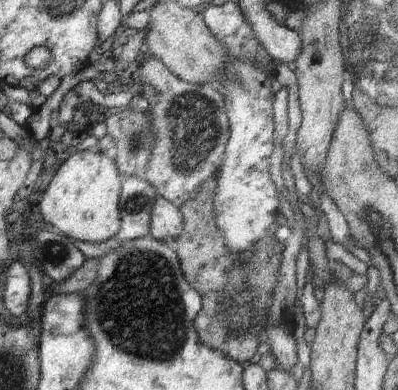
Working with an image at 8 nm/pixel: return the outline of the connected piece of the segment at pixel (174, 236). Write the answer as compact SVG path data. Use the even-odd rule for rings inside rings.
M159 195L153 211L152 237L161 242L169 243L170 241L177 241L184 234L185 215L181 208Z

